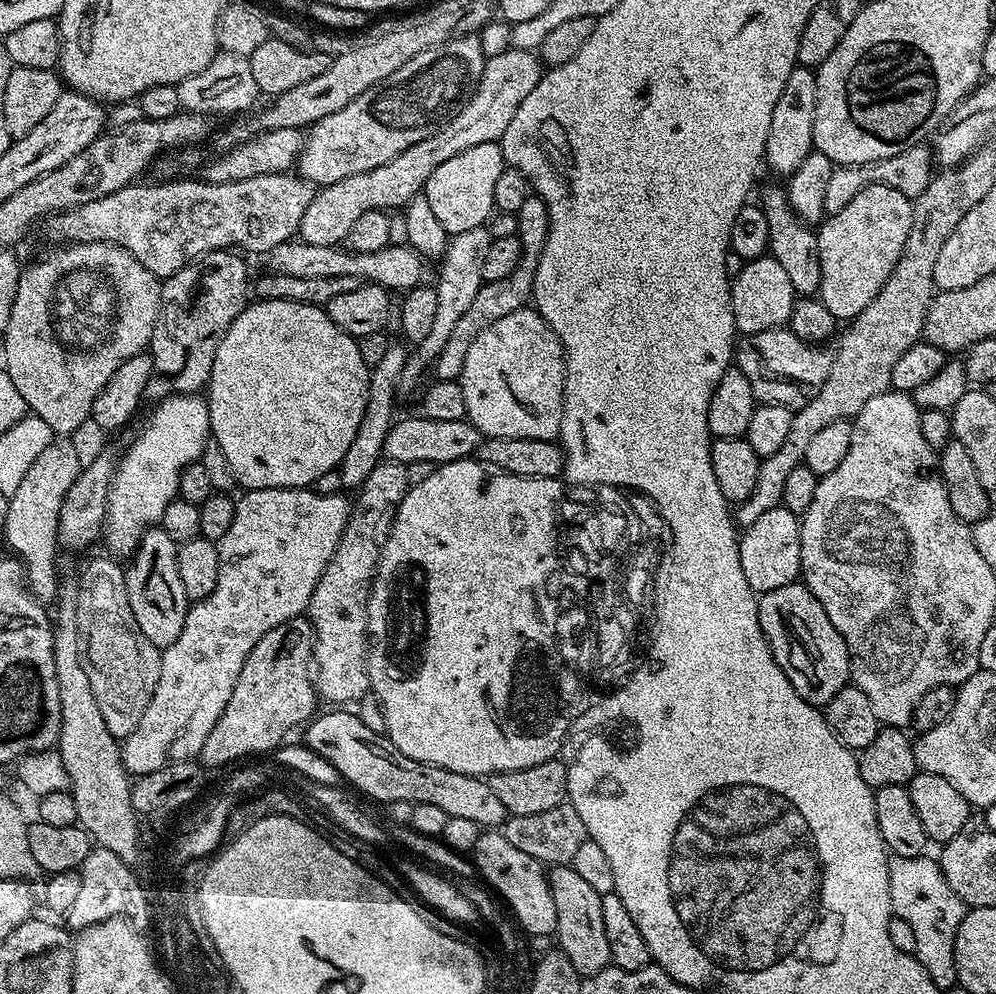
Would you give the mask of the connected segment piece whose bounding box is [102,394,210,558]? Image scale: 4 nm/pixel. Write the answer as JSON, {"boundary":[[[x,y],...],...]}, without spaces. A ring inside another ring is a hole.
{"boundary":[[[203,395],[165,396],[155,407],[145,418],[132,445],[123,449],[110,486],[102,540],[108,543],[107,551],[116,558],[131,557],[144,533],[159,525],[162,510],[177,499],[182,470],[203,457],[204,445],[210,440],[208,401]]]}

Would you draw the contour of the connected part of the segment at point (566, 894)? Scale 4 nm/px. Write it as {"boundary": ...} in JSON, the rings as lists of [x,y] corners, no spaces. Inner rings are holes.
{"boundary":[[[566,864],[555,865],[548,872],[548,885],[550,894],[554,894],[554,910],[558,910],[554,940],[559,951],[570,958],[570,966],[574,966],[580,977],[598,975],[612,964],[610,946],[606,943],[606,929],[602,926],[602,902],[598,890],[592,889],[579,876],[578,870]]]}

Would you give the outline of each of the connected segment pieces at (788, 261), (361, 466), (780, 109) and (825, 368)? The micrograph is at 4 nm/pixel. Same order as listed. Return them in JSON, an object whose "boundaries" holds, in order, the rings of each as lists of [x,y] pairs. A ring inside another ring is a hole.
{"boundaries":[[[[776,184],[766,185],[760,192],[758,203],[764,209],[766,222],[770,226],[768,252],[790,278],[790,286],[794,286],[797,297],[815,297],[822,282],[822,262],[818,254],[816,232],[794,211],[788,201],[788,193],[781,185],[780,188]]],[[[396,342],[389,343],[385,357],[378,365],[369,371],[366,411],[362,416],[362,423],[358,425],[358,434],[354,434],[354,442],[346,450],[338,471],[342,474],[344,488],[359,490],[369,477],[374,466],[380,463],[385,446],[386,434],[396,420],[396,394],[400,392],[400,378],[406,364],[408,350],[405,345]]],[[[797,66],[786,78],[782,94],[778,94],[778,106],[774,106],[774,118],[770,118],[770,134],[766,138],[764,164],[772,167],[781,178],[792,175],[798,166],[802,166],[806,154],[814,149],[814,106],[818,102],[818,82],[816,73],[811,68]]],[[[771,328],[744,336],[734,349],[734,364],[746,374],[750,382],[750,390],[754,390],[757,401],[760,404],[777,404],[790,409],[805,408],[809,400],[813,400],[822,390],[822,382],[826,382],[826,374],[830,374],[833,353],[827,352],[827,347],[807,344],[798,334],[794,334],[791,328]]]]}

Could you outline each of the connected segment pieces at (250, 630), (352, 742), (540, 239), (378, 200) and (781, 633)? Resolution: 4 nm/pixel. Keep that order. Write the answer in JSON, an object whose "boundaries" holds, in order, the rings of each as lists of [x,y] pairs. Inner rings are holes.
{"boundaries":[[[[311,487],[253,488],[245,491],[243,494],[245,495],[244,497],[239,497],[239,499],[236,500],[234,523],[230,525],[230,530],[226,530],[226,534],[218,542],[220,550],[218,554],[218,586],[214,586],[214,590],[209,596],[195,601],[195,603],[189,607],[188,613],[186,614],[186,626],[182,626],[182,634],[178,634],[178,638],[169,648],[161,651],[158,686],[154,686],[154,694],[150,698],[150,706],[146,706],[146,710],[142,713],[142,718],[138,722],[138,726],[134,726],[134,730],[130,735],[123,737],[120,753],[122,754],[124,769],[128,772],[129,777],[137,778],[147,776],[159,768],[180,766],[183,765],[185,761],[199,757],[206,738],[210,738],[210,730],[214,730],[214,722],[218,722],[222,710],[226,710],[226,702],[230,702],[230,690],[234,690],[234,682],[238,682],[238,674],[242,674],[242,666],[246,662],[250,650],[254,650],[254,646],[258,646],[262,634],[274,630],[274,626],[282,626],[282,622],[293,620],[294,617],[304,616],[305,613],[307,613],[308,603],[314,594],[314,586],[318,586],[318,578],[322,578],[326,566],[334,558],[336,548],[340,545],[340,539],[348,525],[350,500],[349,497],[347,500],[347,495],[344,494],[339,496],[326,494],[323,496],[322,494],[318,494]]],[[[321,711],[315,718],[307,721],[303,729],[304,740],[308,743],[309,750],[314,755],[321,756],[338,775],[345,776],[360,796],[362,794],[372,800],[385,800],[388,804],[405,806],[431,802],[433,806],[446,810],[448,817],[470,818],[484,830],[499,829],[508,819],[506,806],[502,806],[502,801],[494,795],[494,790],[490,790],[487,779],[458,774],[442,766],[406,758],[406,754],[402,754],[398,746],[388,741],[385,733],[370,730],[370,726],[363,724],[355,711],[332,711],[336,712]]],[[[530,194],[526,202],[522,202],[522,210],[515,213],[518,218],[516,235],[520,238],[522,258],[507,278],[498,278],[498,282],[482,284],[478,294],[475,295],[474,302],[471,303],[466,314],[455,323],[449,342],[443,346],[442,352],[435,360],[436,380],[459,381],[462,366],[466,366],[466,353],[470,351],[474,338],[478,338],[478,334],[482,334],[486,326],[498,322],[498,318],[506,318],[506,314],[514,310],[529,307],[534,290],[534,274],[538,274],[538,258],[542,258],[542,250],[546,250],[546,236],[550,234],[550,214],[546,210],[546,202],[542,202],[542,198],[535,194]]],[[[510,47],[502,54],[487,57],[480,84],[465,100],[460,111],[447,124],[441,126],[437,132],[430,134],[430,138],[422,138],[422,142],[410,146],[410,150],[398,154],[398,158],[386,162],[386,166],[374,166],[374,170],[366,170],[362,174],[342,178],[342,182],[323,185],[313,195],[310,206],[306,206],[306,214],[302,214],[299,239],[314,242],[314,246],[330,246],[331,244],[340,246],[347,241],[354,222],[358,222],[358,218],[362,218],[362,214],[366,214],[366,210],[403,209],[413,198],[423,193],[424,183],[428,181],[434,170],[438,170],[438,166],[442,166],[442,162],[454,158],[454,154],[462,154],[462,150],[470,150],[470,146],[482,146],[482,142],[490,142],[491,144],[499,142],[502,134],[506,134],[506,126],[510,126],[518,106],[522,106],[522,98],[526,98],[526,94],[530,94],[530,90],[534,90],[534,86],[538,86],[541,75],[542,61],[536,52]]],[[[804,583],[787,584],[778,586],[778,590],[759,593],[758,622],[762,626],[762,634],[766,638],[770,650],[774,654],[774,662],[778,662],[778,666],[782,666],[782,674],[786,674],[786,678],[790,678],[790,686],[794,686],[794,690],[798,690],[798,694],[802,694],[802,698],[806,698],[806,702],[817,706],[826,705],[830,702],[830,698],[834,698],[834,694],[838,694],[838,690],[849,687],[852,662],[848,659],[846,642],[842,638],[842,634],[838,634],[838,630],[834,630],[834,622],[830,622],[826,610],[822,610],[822,602],[818,602],[818,598],[814,598],[814,594]]]]}

